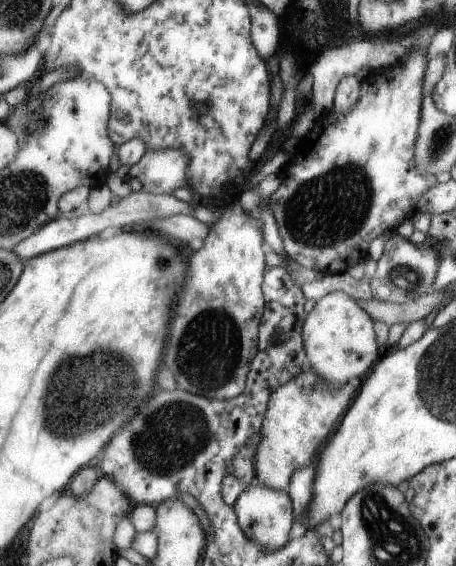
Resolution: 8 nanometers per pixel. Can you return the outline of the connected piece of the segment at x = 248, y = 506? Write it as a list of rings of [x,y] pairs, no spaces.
[[[253,483],[239,496],[233,508],[243,534],[261,544],[263,550],[279,550],[289,542],[294,516],[292,501],[286,491]]]

